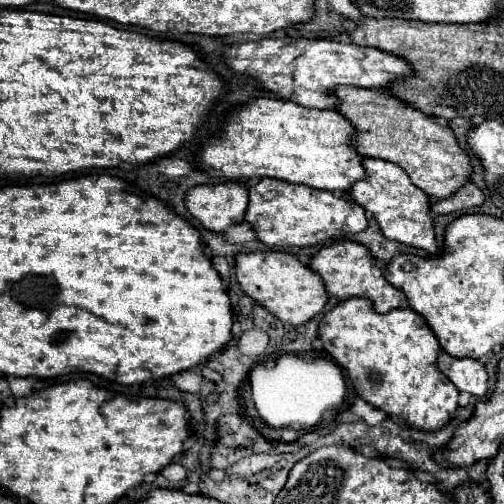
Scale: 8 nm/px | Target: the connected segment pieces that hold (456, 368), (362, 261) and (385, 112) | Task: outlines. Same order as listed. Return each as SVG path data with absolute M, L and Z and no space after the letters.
M441 352L437 358L437 368L445 374L459 392L467 392L473 396L485 396L487 392L487 372L479 360L473 358L451 358Z
M341 240L341 242L333 242L331 246L321 248L307 264L313 272L317 272L325 284L325 290L335 296L337 300L347 300L347 298L367 298L373 302L373 310L377 310L379 314L389 312L393 308L405 306L403 300L403 292L393 288L387 280L381 268L377 268L373 264L373 256L371 252L357 242L351 240Z
M337 86L331 92L337 98L335 110L345 114L355 128L351 144L357 148L357 154L381 158L401 166L419 190L437 200L451 196L469 180L469 158L457 146L455 134L449 126L435 124L431 116L419 114L419 110L405 106L401 100L391 98L383 90Z

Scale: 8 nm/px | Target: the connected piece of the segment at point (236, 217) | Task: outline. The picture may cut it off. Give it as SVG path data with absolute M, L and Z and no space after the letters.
M239 182L203 184L185 194L185 208L195 216L203 228L223 232L225 228L243 222L245 216L245 186Z

